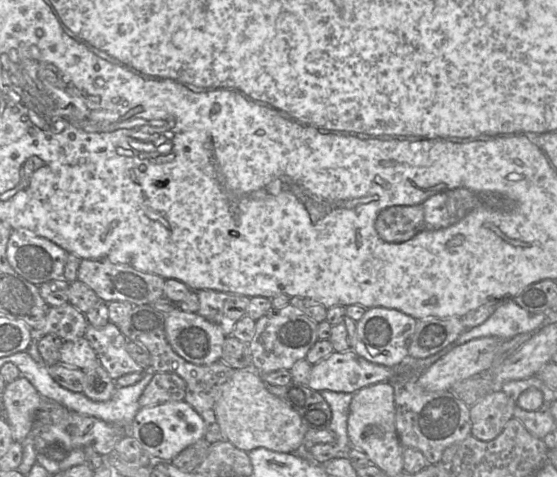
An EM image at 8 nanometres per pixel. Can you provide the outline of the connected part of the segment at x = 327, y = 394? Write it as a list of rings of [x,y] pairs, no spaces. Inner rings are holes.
[[[323,390],[320,394],[329,404],[332,411],[332,419],[328,429],[336,435],[336,446],[340,453],[339,456],[347,457],[347,448],[350,445],[347,422],[350,403],[354,393]]]

